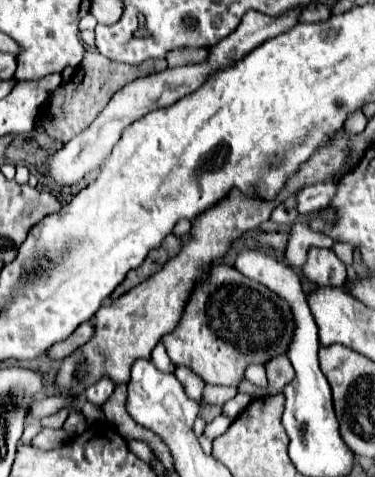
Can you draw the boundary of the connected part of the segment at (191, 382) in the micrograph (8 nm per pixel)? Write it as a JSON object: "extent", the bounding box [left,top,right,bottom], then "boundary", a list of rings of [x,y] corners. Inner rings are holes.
{"extent":[176,367,204,399],"boundary":[[[176,367],[176,379],[184,385],[184,391],[188,397],[194,397],[194,399],[202,397],[204,381],[200,381],[200,377],[194,375],[188,367]]]}

